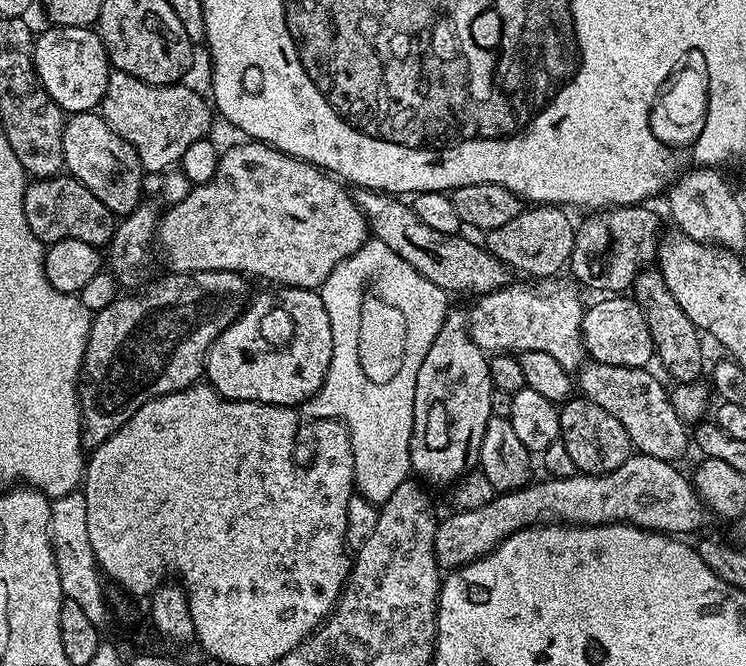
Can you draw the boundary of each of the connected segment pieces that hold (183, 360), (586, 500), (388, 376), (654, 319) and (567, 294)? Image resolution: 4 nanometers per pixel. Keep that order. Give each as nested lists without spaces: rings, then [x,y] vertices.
[[[172,272],[167,275],[162,277],[161,280],[154,281],[141,296],[117,295],[116,299],[110,302],[110,306],[106,306],[101,312],[93,315],[90,334],[88,335],[86,350],[84,351],[82,379],[78,385],[82,444],[85,449],[91,450],[97,448],[102,442],[106,442],[106,438],[113,436],[130,419],[134,414],[134,410],[146,406],[146,402],[171,392],[181,392],[182,389],[191,388],[193,384],[197,383],[205,375],[210,346],[218,338],[218,334],[222,334],[222,330],[229,328],[239,318],[250,296],[250,291],[248,292],[249,281],[239,272]]]
[[[633,454],[626,462],[622,462],[622,466],[618,466],[618,470],[610,470],[601,476],[577,474],[561,480],[543,478],[544,480],[538,481],[539,479],[537,479],[522,488],[516,488],[513,492],[499,493],[490,502],[486,502],[486,506],[478,506],[478,510],[453,511],[452,516],[446,517],[445,520],[443,517],[436,525],[436,533],[434,534],[436,565],[442,570],[463,568],[464,565],[481,560],[483,556],[493,552],[499,544],[503,544],[504,540],[510,538],[515,532],[553,522],[569,526],[635,524],[638,528],[665,534],[696,532],[704,524],[706,505],[696,492],[689,477],[683,476],[676,467],[677,465],[670,460]]]
[[[375,238],[365,240],[357,252],[338,262],[330,278],[326,278],[318,291],[330,317],[332,353],[322,386],[309,400],[304,401],[302,412],[305,417],[313,416],[316,422],[333,418],[342,421],[346,435],[352,441],[355,487],[359,495],[379,506],[390,498],[390,494],[394,494],[394,490],[398,490],[398,486],[402,486],[404,480],[409,479],[412,466],[409,448],[414,426],[414,386],[418,366],[422,366],[426,350],[434,346],[434,338],[438,338],[438,330],[442,330],[444,319],[448,317],[450,296],[434,286],[430,278],[422,278],[410,262],[402,262],[402,258],[398,258],[386,242]]]
[[[652,266],[639,269],[636,277],[632,279],[630,296],[644,311],[658,364],[660,360],[661,366],[673,376],[673,381],[699,381],[700,371],[704,368],[704,348],[700,345],[701,333],[674,300],[674,295],[667,289],[663,280],[663,274]]]
[[[575,283],[572,284],[558,285],[549,296],[515,286],[483,293],[477,299],[480,301],[467,309],[470,338],[488,354],[542,350],[542,354],[550,354],[558,366],[566,370],[579,369],[586,360],[584,343],[580,337],[586,304],[580,301],[581,289]]]

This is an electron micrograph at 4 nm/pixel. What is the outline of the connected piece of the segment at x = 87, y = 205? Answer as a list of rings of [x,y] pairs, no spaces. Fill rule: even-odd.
[[[67,174],[45,180],[33,179],[24,189],[24,209],[30,231],[45,246],[62,242],[62,238],[79,238],[81,242],[104,246],[111,241],[118,223],[112,211],[102,206],[102,202],[98,202],[98,198],[94,198],[94,194],[90,194],[82,182]]]

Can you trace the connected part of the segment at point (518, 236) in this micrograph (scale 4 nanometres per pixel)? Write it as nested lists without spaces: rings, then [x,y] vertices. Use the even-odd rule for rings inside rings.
[[[538,204],[525,207],[518,218],[498,226],[498,230],[487,233],[486,247],[507,264],[509,269],[525,272],[528,276],[552,276],[565,271],[572,256],[572,246],[576,237],[574,220],[567,216],[565,209],[551,204]]]

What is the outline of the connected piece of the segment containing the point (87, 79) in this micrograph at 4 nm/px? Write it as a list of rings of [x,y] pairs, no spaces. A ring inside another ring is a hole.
[[[48,26],[41,36],[39,33],[35,37],[32,45],[32,61],[42,86],[65,113],[99,109],[100,99],[106,94],[106,82],[110,71],[108,52],[100,40],[99,31],[91,27]]]

